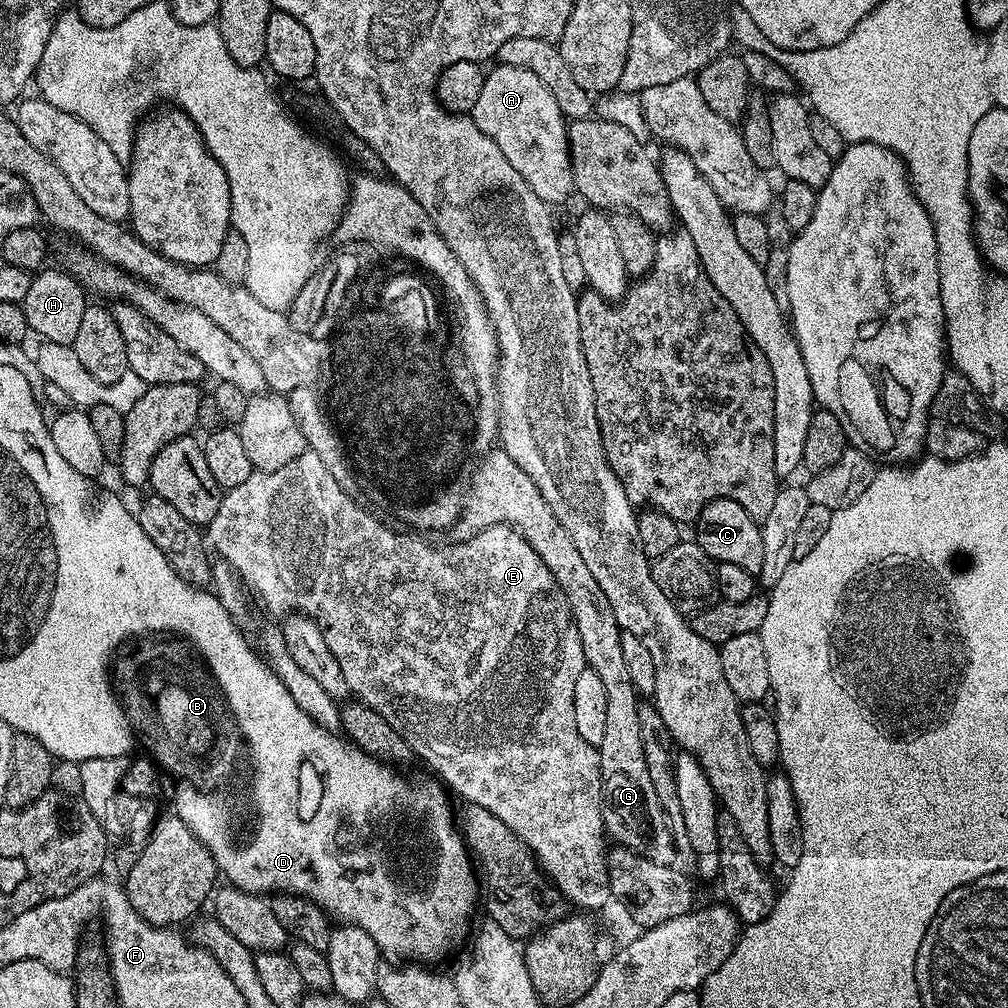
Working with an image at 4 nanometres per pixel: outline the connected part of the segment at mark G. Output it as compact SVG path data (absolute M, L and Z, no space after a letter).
M496 446L491 450L483 453L482 459L479 461L480 469L472 476L472 484L470 480L470 487L466 492L466 499L462 504L462 511L460 519L455 521L454 528L456 528L456 536L460 538L467 538L477 532L483 530L483 528L489 528L492 524L506 524L509 528L514 528L516 531L522 534L522 538L526 538L526 542L530 542L530 546L540 558L542 562L546 562L546 566L552 574L556 576L558 586L564 592L566 602L570 606L572 611L572 617L574 618L574 626L578 626L578 638L582 638L582 650L584 651L584 663L587 667L594 670L594 674L598 674L598 678L602 678L602 686L606 690L606 730L602 733L602 742L598 745L598 751L600 753L600 795L603 799L604 805L602 806L602 814L604 815L604 827L607 835L612 836L616 839L617 845L629 848L632 852L636 852L640 856L650 858L654 862L659 864L671 864L675 865L676 861L676 848L678 848L678 842L672 836L672 831L668 825L668 816L662 810L662 802L658 800L656 793L654 792L654 785L650 782L650 773L646 766L646 754L643 753L643 740L642 734L639 730L638 712L641 701L638 699L638 693L636 688L633 686L630 678L630 671L627 669L626 661L622 654L622 638L621 627L617 620L614 618L614 610L610 610L610 602L606 602L606 594L602 594L602 586L598 586L598 582L594 582L594 574L590 574L590 570L586 567L586 562L582 558L582 554L578 554L578 546L574 546L574 538L570 538L570 534L566 534L566 526L562 526L562 522L554 514L554 510L550 510L550 506L546 502L546 498L542 498L542 494L538 490L538 486L534 486L534 482L530 478L530 474L526 474L526 470L522 470L522 466L518 466L518 462L514 462L514 458L510 458L510 454L504 452L503 447Z

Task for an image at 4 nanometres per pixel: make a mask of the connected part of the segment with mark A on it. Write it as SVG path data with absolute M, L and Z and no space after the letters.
M497 63L495 67L485 75L482 94L470 113L472 121L502 154L506 154L506 162L526 178L526 186L530 186L545 204L556 206L559 200L574 192L564 111L538 74L509 64Z

